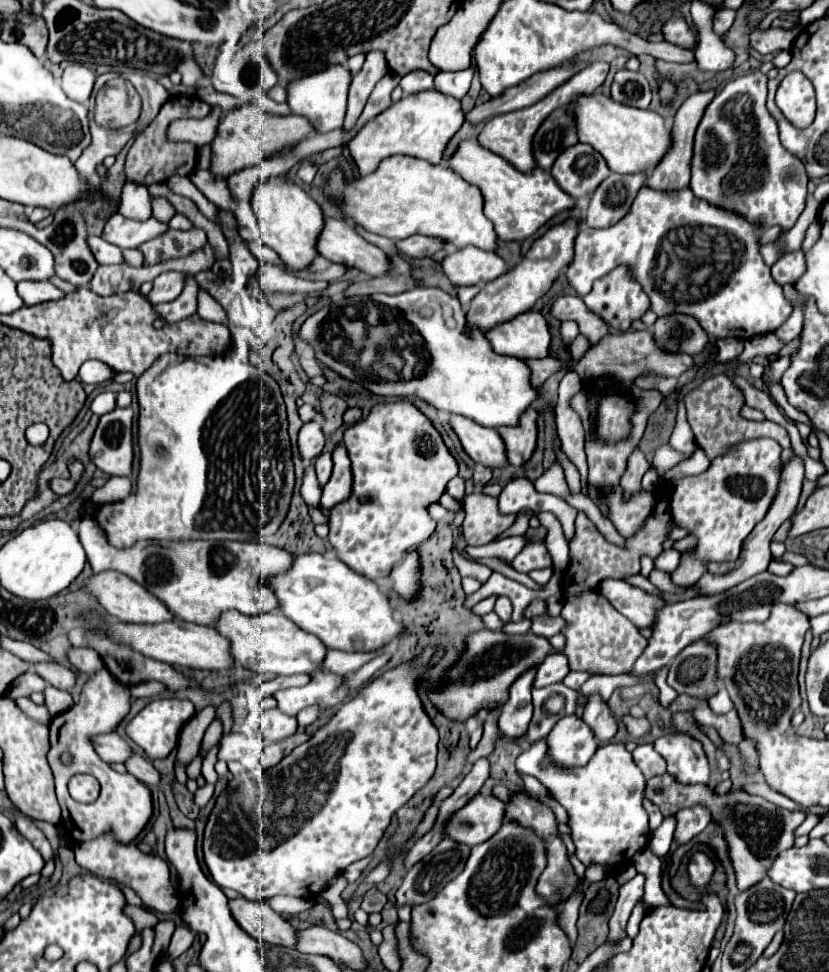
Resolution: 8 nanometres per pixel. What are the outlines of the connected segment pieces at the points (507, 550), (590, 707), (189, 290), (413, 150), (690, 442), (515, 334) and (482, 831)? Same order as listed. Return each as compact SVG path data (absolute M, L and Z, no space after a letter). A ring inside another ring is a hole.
M519 535L519 537L507 537L507 539L501 539L495 543L487 543L483 547L467 545L465 553L469 557L499 557L499 559L505 559L511 563L523 547L525 547L525 535Z
M591 695L589 703L585 707L583 721L593 729L595 739L601 743L607 743L617 733L617 719L611 715L611 709L599 695Z
M193 275L185 277L185 289L183 295L175 301L153 305L156 313L159 313L165 321L181 321L193 313L197 313L197 281Z
M435 89L421 91L403 97L401 101L393 103L387 111L383 111L377 119L369 121L349 143L349 151L361 175L375 171L381 159L395 153L405 153L417 159L425 159L429 163L439 163L449 139L455 135L461 123L463 123L463 111L457 99L443 95Z
M677 399L677 423L675 423L675 429L671 433L669 443L673 449L677 449L681 453L693 453L697 449L695 439L693 439L693 431L687 423L687 417L685 417L683 399Z
M525 311L483 333L493 351L517 359L541 359L549 353L549 329L541 311Z
M489 795L489 799L469 799L447 817L443 833L457 843L475 847L499 831L503 813L505 803L495 795Z

